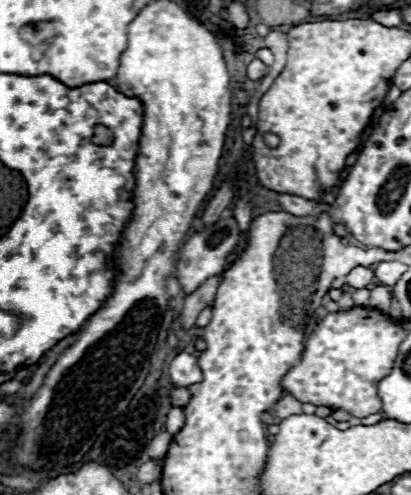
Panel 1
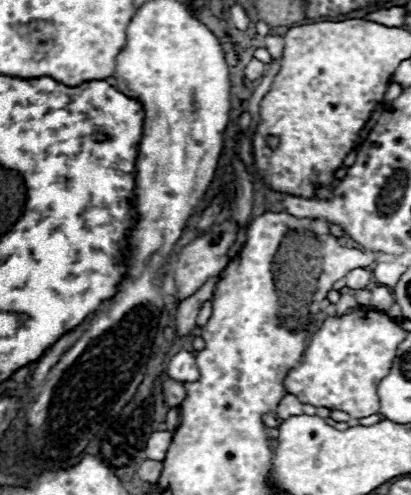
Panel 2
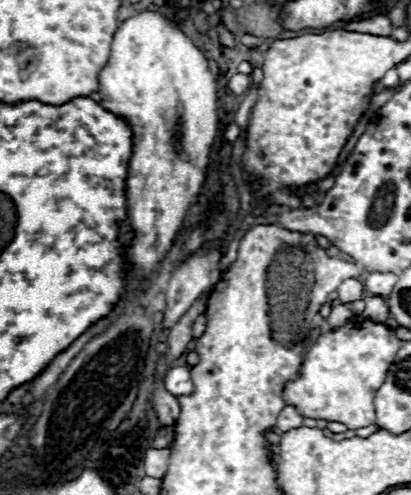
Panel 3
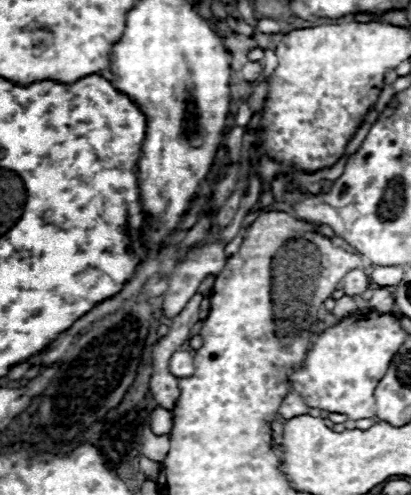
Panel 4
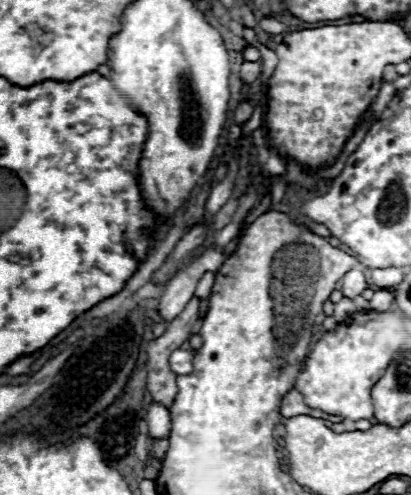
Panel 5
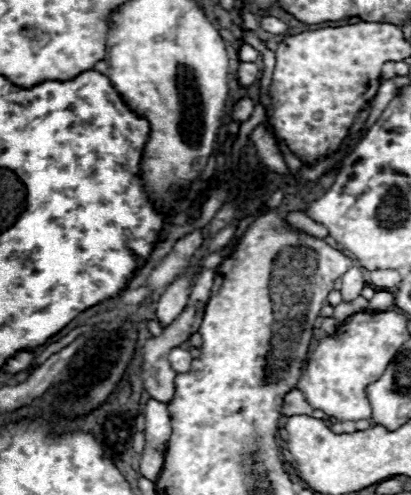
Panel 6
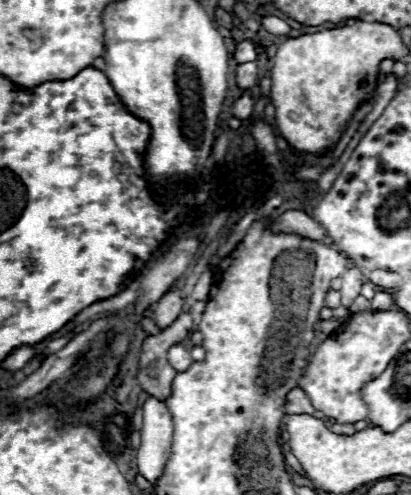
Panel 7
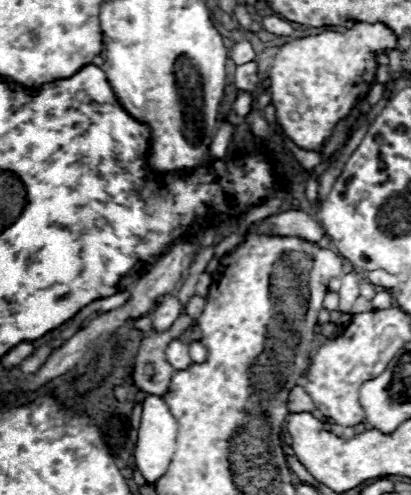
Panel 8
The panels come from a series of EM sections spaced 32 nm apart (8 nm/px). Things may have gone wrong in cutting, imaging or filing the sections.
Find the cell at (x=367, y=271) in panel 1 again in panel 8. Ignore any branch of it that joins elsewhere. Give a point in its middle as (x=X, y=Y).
(x=351, y=283)

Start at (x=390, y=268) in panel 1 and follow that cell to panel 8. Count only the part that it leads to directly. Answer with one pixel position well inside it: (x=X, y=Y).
(x=384, y=279)

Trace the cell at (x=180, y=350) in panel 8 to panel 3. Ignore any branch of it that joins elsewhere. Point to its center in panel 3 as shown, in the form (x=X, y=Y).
(x=179, y=382)

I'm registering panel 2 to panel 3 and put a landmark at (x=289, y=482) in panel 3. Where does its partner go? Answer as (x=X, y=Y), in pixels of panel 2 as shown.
(x=289, y=470)

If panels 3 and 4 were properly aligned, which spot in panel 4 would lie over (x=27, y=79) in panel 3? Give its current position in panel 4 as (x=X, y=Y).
(x=41, y=58)

